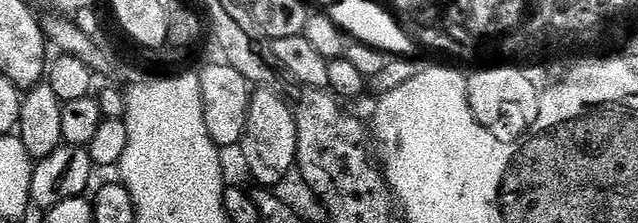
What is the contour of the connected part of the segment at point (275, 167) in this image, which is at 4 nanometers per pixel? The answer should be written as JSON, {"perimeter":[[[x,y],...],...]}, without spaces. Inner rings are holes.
{"perimeter":[[[258,87],[251,92],[248,119],[240,142],[246,169],[262,187],[278,187],[295,168],[298,159],[296,119],[294,110],[279,94],[269,87]]]}

